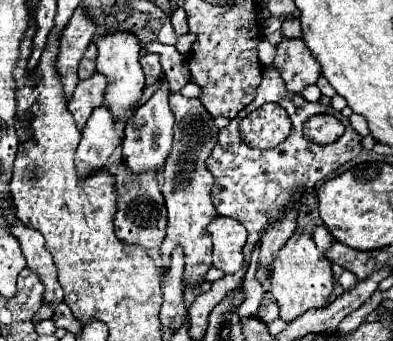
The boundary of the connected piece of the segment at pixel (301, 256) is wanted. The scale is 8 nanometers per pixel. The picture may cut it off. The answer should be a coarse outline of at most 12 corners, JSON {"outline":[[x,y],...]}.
{"outline":[[294,233],[272,269],[280,319],[330,303],[330,261]]}

